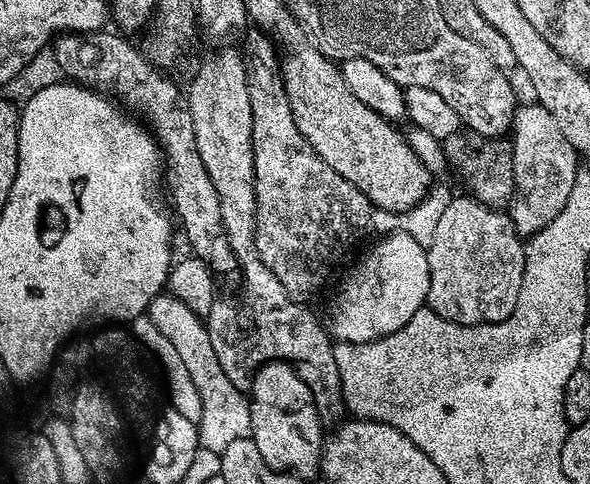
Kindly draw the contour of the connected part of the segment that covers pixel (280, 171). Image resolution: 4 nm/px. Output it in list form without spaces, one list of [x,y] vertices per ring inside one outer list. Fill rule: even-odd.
[[[258,42],[250,50],[248,77],[250,79],[250,99],[254,117],[254,195],[256,196],[256,216],[254,217],[254,243],[260,260],[284,284],[293,298],[310,300],[313,294],[322,290],[322,285],[330,278],[330,269],[345,256],[372,226],[370,202],[340,172],[328,168],[324,160],[300,136],[292,108],[288,104],[286,87],[280,77],[279,67],[266,58],[266,46]]]

